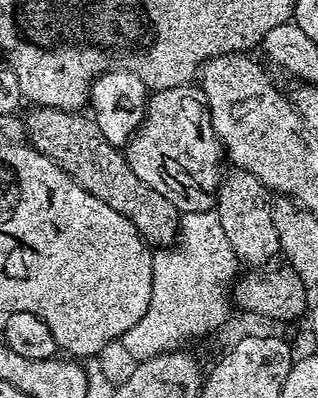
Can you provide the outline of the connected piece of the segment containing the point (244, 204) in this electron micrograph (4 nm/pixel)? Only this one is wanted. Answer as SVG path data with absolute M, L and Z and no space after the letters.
M232 170L229 176L227 173L220 181L214 200L214 211L222 222L226 238L230 238L230 246L234 246L237 261L244 263L245 260L248 266L268 266L273 263L271 260L275 256L281 255L278 230L274 230L272 217L273 197L270 189L254 178L254 174L243 170Z

